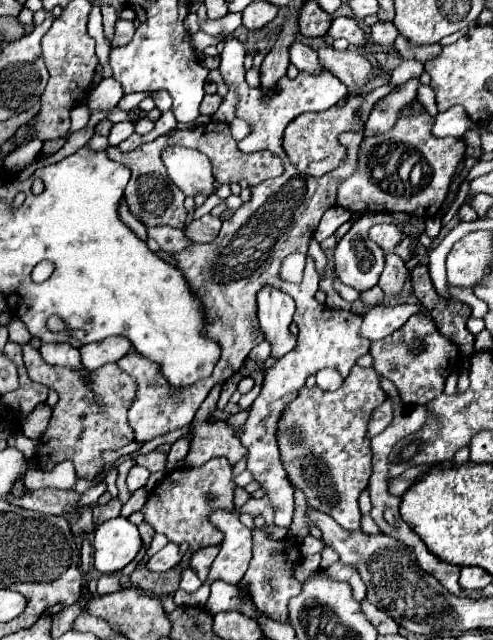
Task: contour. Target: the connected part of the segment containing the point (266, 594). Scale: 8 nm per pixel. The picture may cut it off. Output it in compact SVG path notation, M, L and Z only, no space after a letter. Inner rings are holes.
M256 528L254 532L254 550L252 550L252 560L250 560L250 568L242 580L242 584L250 586L250 596L254 602L256 596L256 608L264 614L268 614L272 620L278 622L288 622L286 616L286 604L292 596L296 596L302 590L302 582L298 582L294 578L294 568L290 564L290 558L300 558L298 546L294 540L270 540L260 528Z

